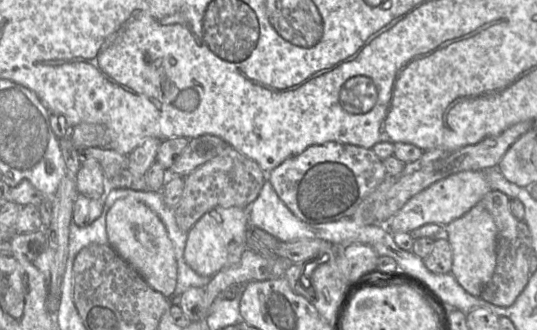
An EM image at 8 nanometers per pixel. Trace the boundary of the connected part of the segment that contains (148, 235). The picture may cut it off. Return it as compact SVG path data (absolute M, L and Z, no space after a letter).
M131 198L119 199L106 216L108 244L130 264L154 290L169 298L175 291L178 264L174 245L159 216L147 205Z

